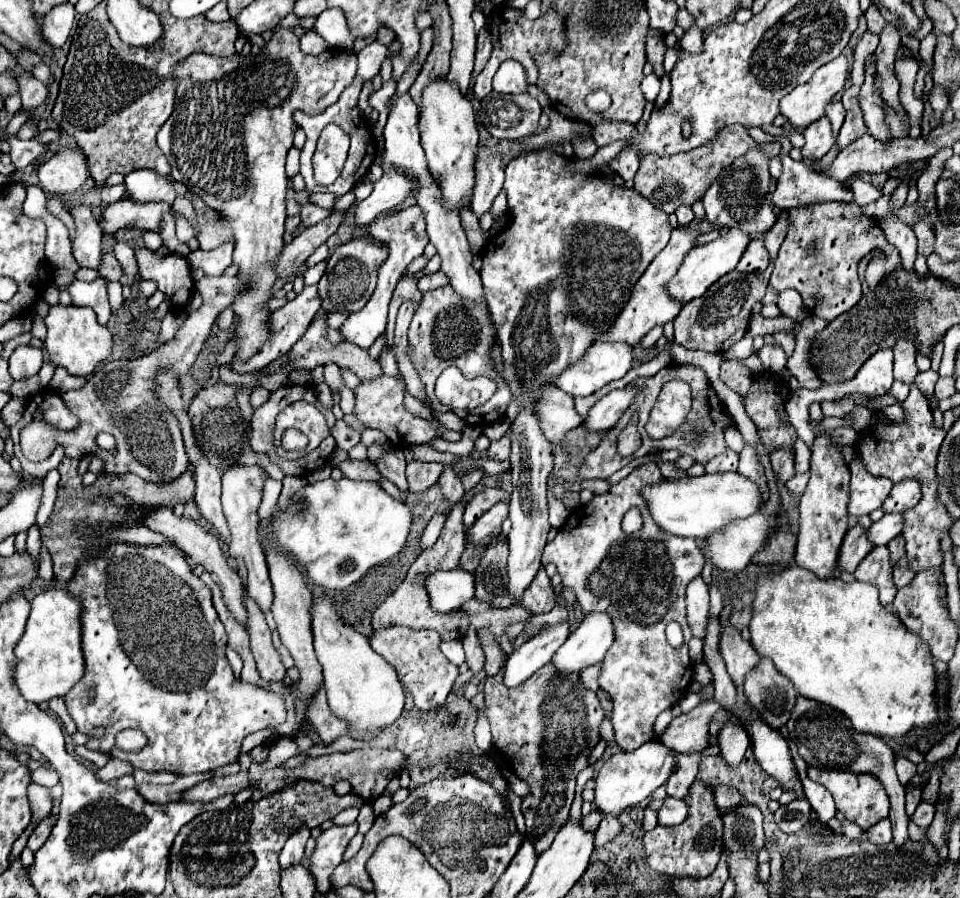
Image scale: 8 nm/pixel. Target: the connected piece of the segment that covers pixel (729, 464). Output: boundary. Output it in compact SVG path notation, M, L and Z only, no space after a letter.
M726 450L724 454L716 456L714 460L710 460L706 464L706 472L714 474L714 472L730 472L738 468L738 454L734 454L732 450Z

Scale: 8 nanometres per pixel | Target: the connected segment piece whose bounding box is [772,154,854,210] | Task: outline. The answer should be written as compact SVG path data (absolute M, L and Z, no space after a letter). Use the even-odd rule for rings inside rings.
M780 154L782 176L776 180L776 192L772 194L772 204L780 210L790 210L796 204L812 202L854 202L854 192L842 182L814 172L806 162L794 162L788 154Z

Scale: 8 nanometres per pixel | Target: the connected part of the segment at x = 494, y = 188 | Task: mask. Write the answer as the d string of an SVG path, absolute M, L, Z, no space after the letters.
M486 148L480 150L476 160L476 188L472 194L472 212L482 218L484 212L490 210L494 198L502 190L504 184L504 164L500 156L492 156Z

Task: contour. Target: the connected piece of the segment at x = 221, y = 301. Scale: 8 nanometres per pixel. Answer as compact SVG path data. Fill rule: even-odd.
M240 276L228 278L200 278L196 282L196 288L202 296L202 306L188 314L186 322L178 328L176 336L156 348L154 352L138 358L120 358L114 362L108 362L104 370L94 372L86 386L80 390L64 392L62 400L68 406L72 414L78 416L78 426L62 438L62 446L66 450L66 456L70 458L82 458L86 454L96 454L104 460L104 472L106 474L136 474L148 482L154 484L168 484L178 480L186 468L188 468L188 456L182 444L180 424L174 418L174 414L160 402L154 388L154 378L158 370L166 368L176 378L190 372L192 364L196 362L196 356L200 354L206 338L210 336L210 330L218 318L218 314L234 304L234 298L242 288L246 288L246 282ZM100 432L108 432L116 438L118 452L112 454L108 450L102 450L96 444L96 436Z

